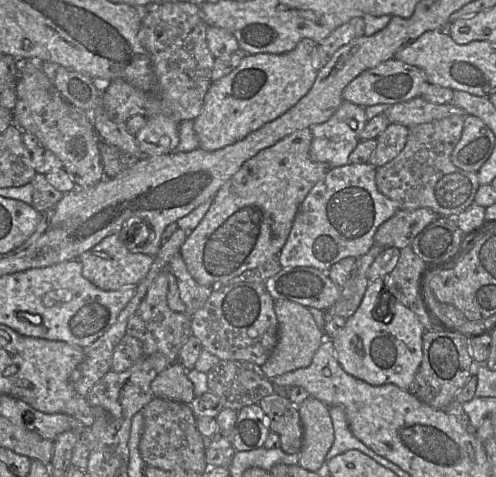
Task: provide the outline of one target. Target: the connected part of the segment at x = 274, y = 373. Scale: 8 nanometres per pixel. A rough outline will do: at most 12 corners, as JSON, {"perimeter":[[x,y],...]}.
{"perimeter":[[275,300],[273,378],[310,365],[325,339],[309,308]]}

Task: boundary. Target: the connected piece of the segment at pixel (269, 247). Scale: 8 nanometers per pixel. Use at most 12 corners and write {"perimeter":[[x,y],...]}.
{"perimeter":[[310,128],[247,160],[179,252],[216,287],[279,255],[329,169]]}

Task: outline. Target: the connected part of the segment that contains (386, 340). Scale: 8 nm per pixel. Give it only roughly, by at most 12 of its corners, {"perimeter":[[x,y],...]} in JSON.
{"perimeter":[[369,281],[332,339],[346,373],[409,390],[424,327]]}

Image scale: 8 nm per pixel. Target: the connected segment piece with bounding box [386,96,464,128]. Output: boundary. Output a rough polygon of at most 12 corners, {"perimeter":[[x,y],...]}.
{"perimeter":[[421,96],[388,106],[389,123],[408,128],[452,115],[453,103]]}

